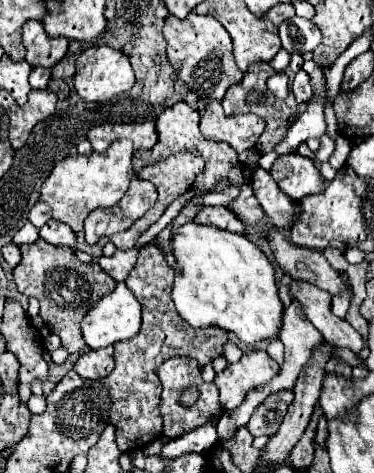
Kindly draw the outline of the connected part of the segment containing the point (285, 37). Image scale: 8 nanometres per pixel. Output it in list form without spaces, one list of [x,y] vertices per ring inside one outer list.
[[[291,18],[279,26],[279,38],[287,52],[307,52],[315,50],[323,38],[321,30],[307,18]]]

